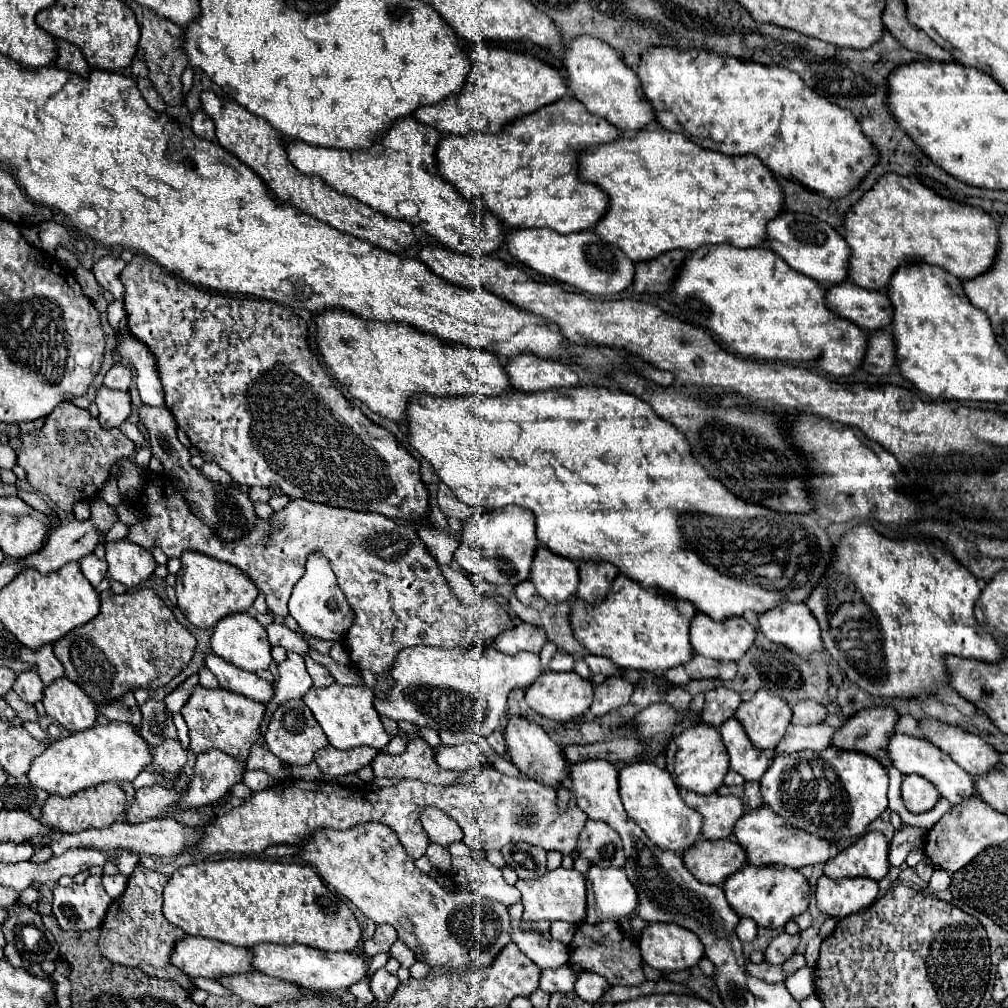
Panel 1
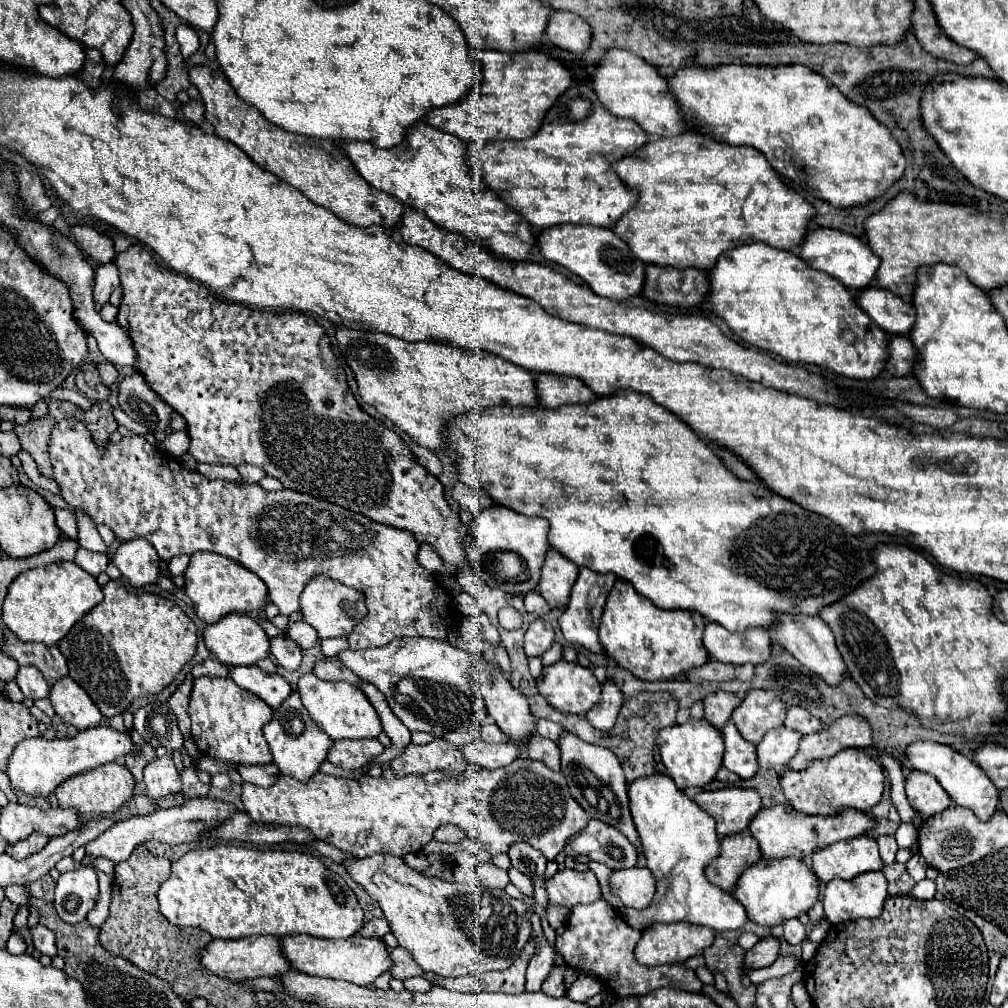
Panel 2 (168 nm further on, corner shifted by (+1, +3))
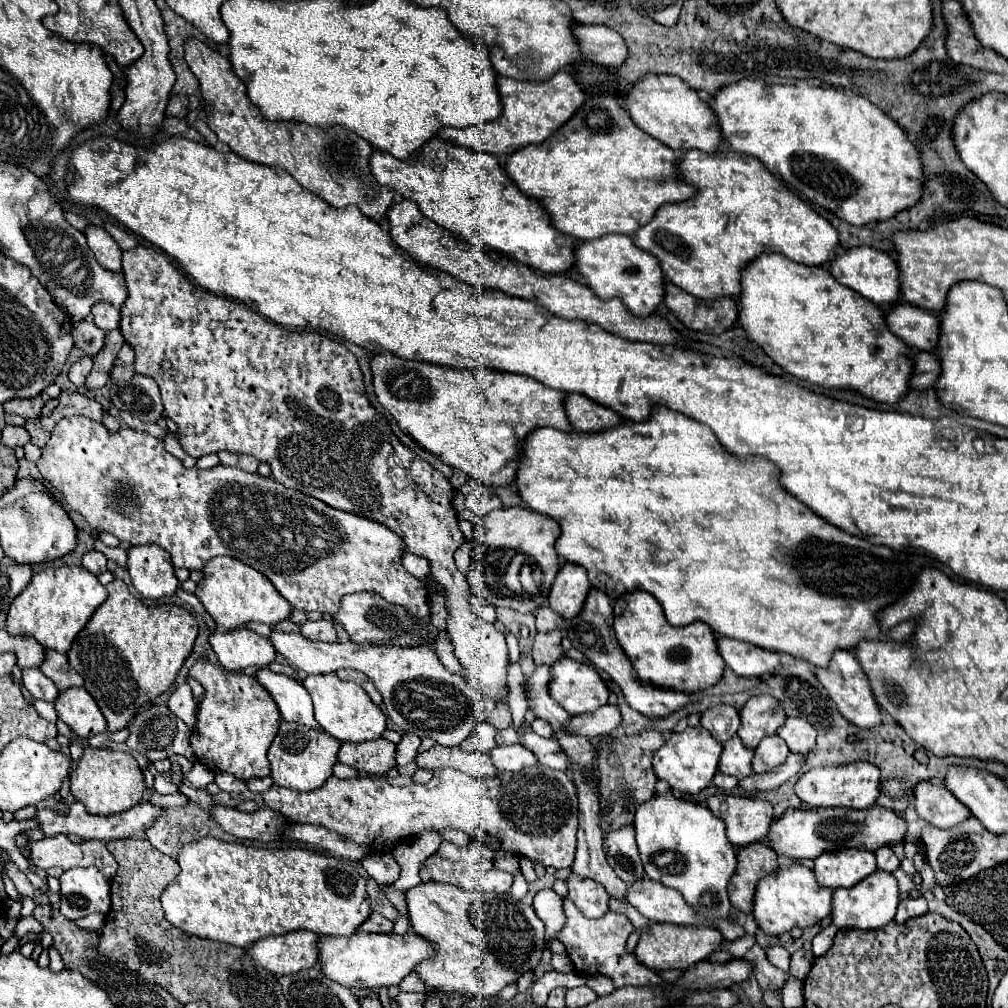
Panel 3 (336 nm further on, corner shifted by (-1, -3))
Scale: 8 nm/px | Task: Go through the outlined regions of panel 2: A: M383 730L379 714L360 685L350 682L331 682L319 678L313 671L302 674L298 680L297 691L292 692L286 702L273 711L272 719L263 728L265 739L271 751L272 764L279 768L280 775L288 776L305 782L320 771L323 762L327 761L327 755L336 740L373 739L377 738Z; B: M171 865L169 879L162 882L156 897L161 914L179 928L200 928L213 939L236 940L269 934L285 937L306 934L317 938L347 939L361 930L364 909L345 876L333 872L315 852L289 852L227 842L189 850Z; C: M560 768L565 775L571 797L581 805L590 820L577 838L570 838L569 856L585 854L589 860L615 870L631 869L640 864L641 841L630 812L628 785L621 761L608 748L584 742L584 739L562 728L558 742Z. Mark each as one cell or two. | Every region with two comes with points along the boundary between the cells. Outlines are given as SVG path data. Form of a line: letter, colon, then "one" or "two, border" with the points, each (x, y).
A: two, border (296, 691), (310, 719), (333, 741)
B: one
C: two, border (590, 818), (600, 819), (613, 825), (633, 845), (640, 858)

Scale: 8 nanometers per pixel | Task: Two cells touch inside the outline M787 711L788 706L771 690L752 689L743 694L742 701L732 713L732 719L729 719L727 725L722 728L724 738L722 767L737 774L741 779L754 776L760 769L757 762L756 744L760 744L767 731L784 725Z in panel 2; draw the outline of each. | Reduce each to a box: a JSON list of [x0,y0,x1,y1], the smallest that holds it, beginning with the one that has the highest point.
[[732,689,788,744],[722,719,760,779]]

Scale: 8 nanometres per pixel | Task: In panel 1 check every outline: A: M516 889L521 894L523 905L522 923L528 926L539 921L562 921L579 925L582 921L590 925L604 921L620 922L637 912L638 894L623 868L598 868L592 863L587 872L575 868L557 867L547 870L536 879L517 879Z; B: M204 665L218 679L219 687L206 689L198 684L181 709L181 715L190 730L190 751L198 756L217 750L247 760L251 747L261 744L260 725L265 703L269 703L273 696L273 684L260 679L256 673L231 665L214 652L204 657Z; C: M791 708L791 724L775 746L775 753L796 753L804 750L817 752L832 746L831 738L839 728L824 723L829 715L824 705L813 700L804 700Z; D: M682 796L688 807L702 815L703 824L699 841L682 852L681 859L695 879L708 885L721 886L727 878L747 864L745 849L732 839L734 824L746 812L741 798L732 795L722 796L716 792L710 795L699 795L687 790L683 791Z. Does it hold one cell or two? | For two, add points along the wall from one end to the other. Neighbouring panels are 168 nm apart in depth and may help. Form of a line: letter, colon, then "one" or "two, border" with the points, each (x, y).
A: two, border (584, 873), (586, 896), (585, 920)
B: two, border (219, 686), (242, 694), (264, 704)
C: two, border (823, 722), (804, 725), (791, 724)
D: two, border (700, 837), (706, 839), (731, 838)

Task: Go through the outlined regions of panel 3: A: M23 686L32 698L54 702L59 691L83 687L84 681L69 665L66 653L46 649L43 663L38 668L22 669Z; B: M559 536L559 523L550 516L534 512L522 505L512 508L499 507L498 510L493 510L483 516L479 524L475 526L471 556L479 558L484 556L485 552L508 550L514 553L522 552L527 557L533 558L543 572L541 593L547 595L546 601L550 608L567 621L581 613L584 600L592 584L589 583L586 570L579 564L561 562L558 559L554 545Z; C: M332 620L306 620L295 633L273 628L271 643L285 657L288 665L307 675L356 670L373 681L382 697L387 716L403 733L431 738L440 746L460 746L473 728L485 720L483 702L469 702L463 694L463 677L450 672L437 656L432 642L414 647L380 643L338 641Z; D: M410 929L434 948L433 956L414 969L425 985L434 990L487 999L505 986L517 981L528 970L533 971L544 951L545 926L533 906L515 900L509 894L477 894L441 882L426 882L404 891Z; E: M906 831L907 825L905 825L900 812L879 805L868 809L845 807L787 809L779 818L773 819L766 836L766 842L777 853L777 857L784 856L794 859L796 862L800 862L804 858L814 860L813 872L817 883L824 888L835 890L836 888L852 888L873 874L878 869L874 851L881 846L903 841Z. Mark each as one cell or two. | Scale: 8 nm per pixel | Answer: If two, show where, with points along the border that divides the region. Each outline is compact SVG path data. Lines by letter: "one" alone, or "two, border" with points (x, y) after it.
A: two, border (38, 666), (38, 669), (60, 690)
B: two, border (561, 562), (554, 575), (553, 583), (546, 594)
C: two, border (298, 632), (309, 639), (327, 642), (337, 641)
D: one
E: two, border (873, 852), (855, 847), (843, 847), (834, 851), (825, 851), (813, 859)

